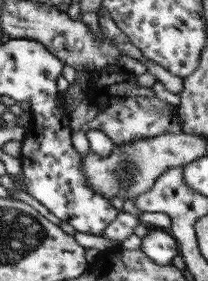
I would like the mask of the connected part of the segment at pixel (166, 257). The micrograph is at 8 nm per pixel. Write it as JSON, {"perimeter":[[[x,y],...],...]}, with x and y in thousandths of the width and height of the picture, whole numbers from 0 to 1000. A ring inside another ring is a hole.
{"perimeter":[[[726,811],[683,847],[683,890],[764,943],[827,943],[865,900],[865,872],[817,822]]]}

